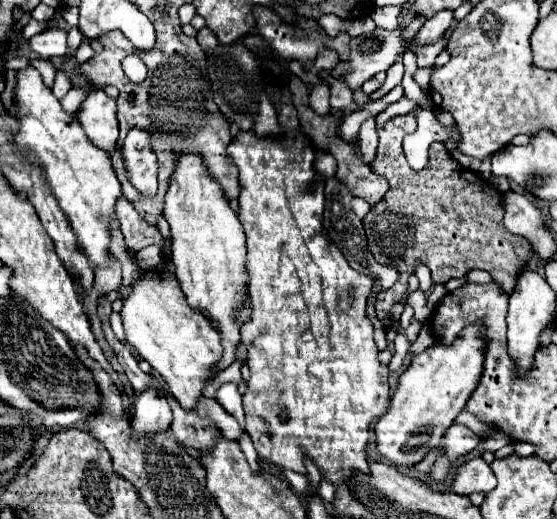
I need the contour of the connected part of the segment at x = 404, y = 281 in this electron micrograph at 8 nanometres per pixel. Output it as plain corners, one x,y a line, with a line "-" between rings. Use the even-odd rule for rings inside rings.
412,114
396,116
378,130
380,144
372,164
372,172
384,176
390,190
384,202
372,206
364,218
368,246
380,264
392,266
400,272
398,282
380,292
376,298
376,312
386,330
394,328
392,308
408,292
408,276
418,264
426,264
432,270
434,282
448,282
450,278
462,278
472,268
480,268
492,274
508,294
514,288
514,274
532,256
532,248
526,238
510,234
502,224
500,192
488,180
482,180
472,170
462,170
460,164
446,152
442,142
430,144
430,160
422,170
410,170
410,164
402,152
402,140
406,134
416,132
416,118

